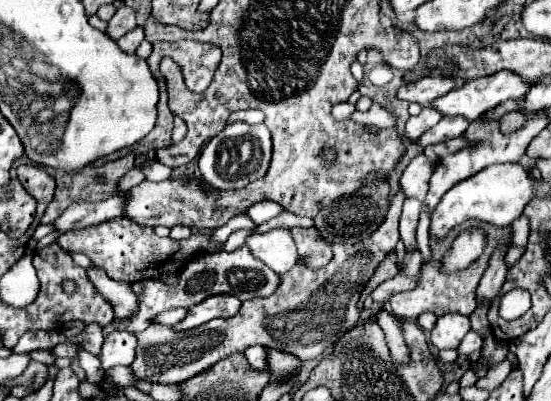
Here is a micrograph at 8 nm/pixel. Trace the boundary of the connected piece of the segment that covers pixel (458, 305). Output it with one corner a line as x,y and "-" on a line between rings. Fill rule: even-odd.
469,220
459,226
455,227
455,230
447,236
447,240
443,242
431,242
431,248
433,248
433,262
429,264
422,264
420,271
419,286
411,292
399,292
395,294
391,300
389,300
389,306
391,306
391,312
397,316
397,318
403,318
403,320
415,320
419,314
423,312
433,312
435,316
443,316
447,312
461,312
465,316
469,316
475,308
477,308
477,300
475,300
475,288
483,276
483,270
487,268
487,258
491,257
493,250
505,244
508,248
512,246
512,228
511,226
497,227
487,222
482,223
479,220
-
480,226
484,228
487,235
487,245
485,247
485,253
482,254
473,264
469,264
465,270
457,270
457,272
451,272
451,274
443,274
441,270
441,258
445,256
445,252
451,248
451,242
457,238
457,236
465,229
471,227

